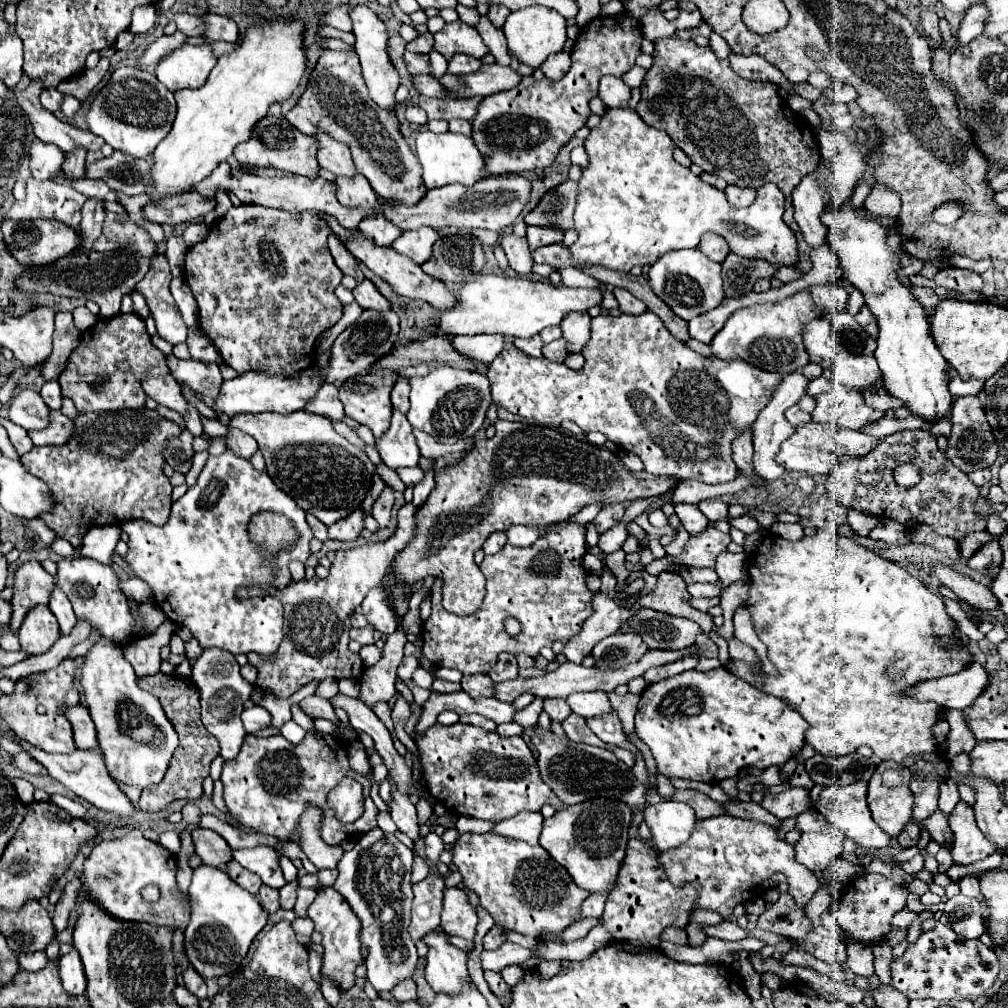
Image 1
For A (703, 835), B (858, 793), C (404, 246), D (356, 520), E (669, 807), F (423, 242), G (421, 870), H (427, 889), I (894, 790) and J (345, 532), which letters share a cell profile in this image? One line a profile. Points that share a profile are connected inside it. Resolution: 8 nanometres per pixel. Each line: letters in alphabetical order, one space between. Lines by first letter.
A
B
C F
D J
E
G
H
I

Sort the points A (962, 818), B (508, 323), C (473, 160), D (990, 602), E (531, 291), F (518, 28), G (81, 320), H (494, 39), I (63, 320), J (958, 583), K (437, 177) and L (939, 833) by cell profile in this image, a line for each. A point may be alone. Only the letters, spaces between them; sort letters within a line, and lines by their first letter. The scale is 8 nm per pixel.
A
B E
C K
D J
F
G
H
I
L

